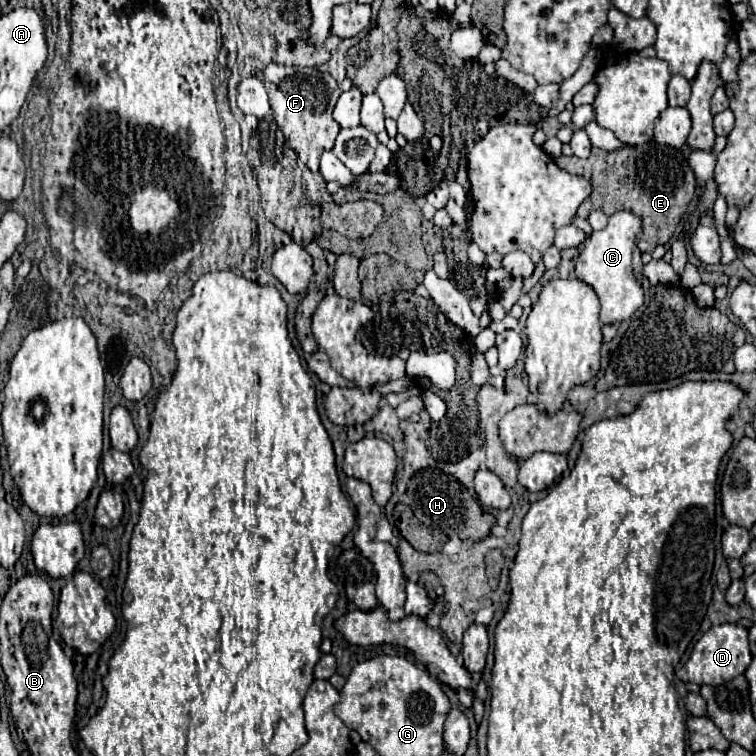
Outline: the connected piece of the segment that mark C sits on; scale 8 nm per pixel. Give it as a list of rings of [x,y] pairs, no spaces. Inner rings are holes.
[[[619,210],[609,218],[609,224],[587,236],[583,250],[575,262],[575,274],[599,296],[601,302],[601,322],[617,324],[635,314],[643,306],[643,288],[641,288],[641,252],[637,250],[637,238],[641,236],[641,220],[629,210]]]

